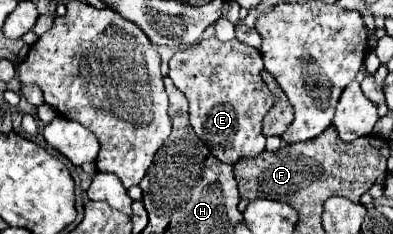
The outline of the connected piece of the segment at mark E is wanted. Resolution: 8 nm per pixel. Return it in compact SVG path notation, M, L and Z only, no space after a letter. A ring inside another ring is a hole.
M209 38L175 52L173 58L169 60L169 78L189 100L189 122L195 134L209 146L209 150L221 162L235 164L241 156L255 156L265 150L265 136L261 134L261 122L267 110L273 108L275 98L271 90L263 84L261 70L263 70L261 54L239 40L221 42L217 38Z

